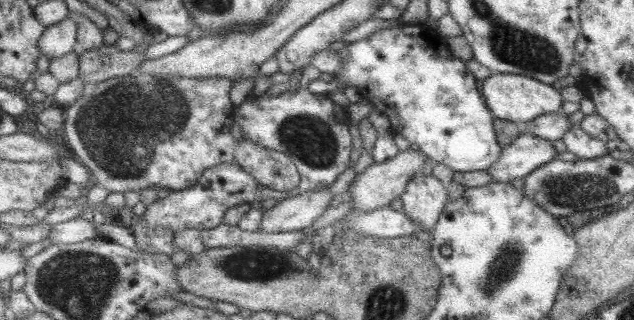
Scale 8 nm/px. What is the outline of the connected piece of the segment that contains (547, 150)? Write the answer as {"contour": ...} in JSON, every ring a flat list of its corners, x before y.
{"contour":[[520,133,509,146,501,150,500,158,488,169,493,182,511,182,514,178,523,178,538,166,554,159,556,151,553,142,543,140,533,133]]}

